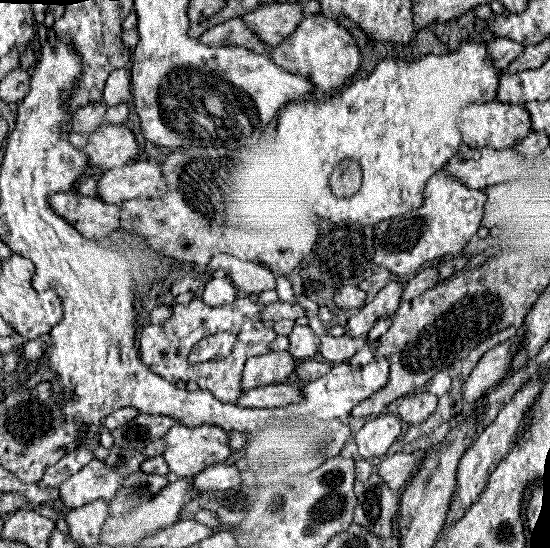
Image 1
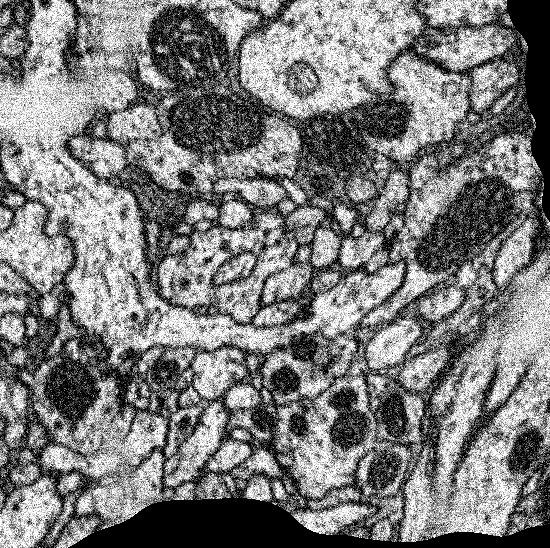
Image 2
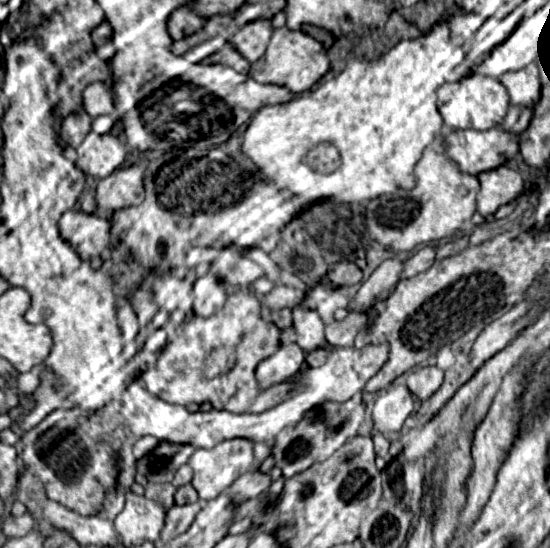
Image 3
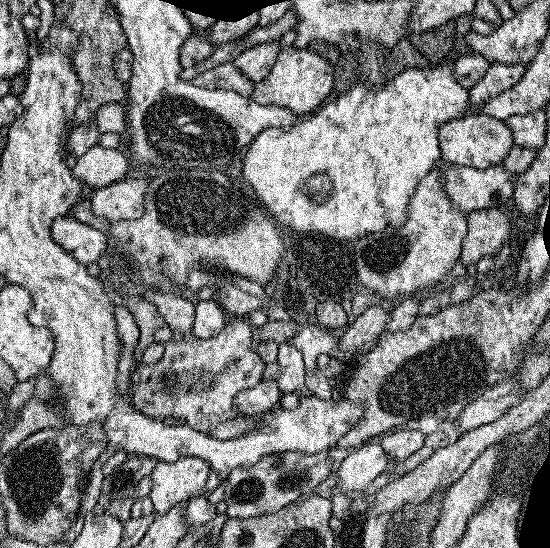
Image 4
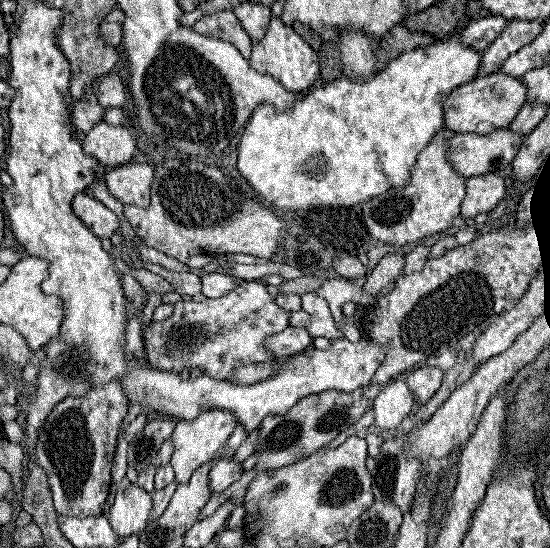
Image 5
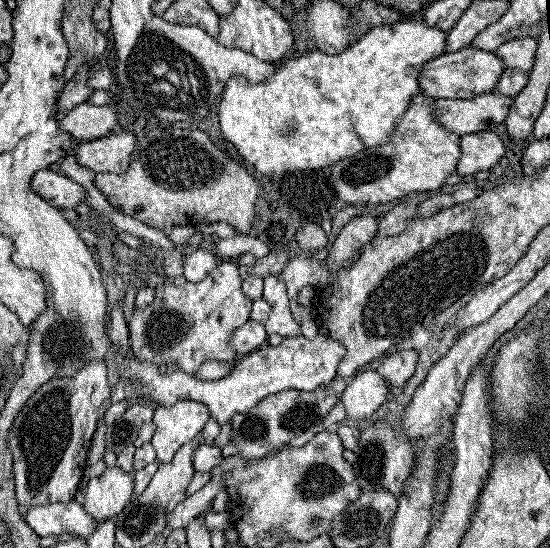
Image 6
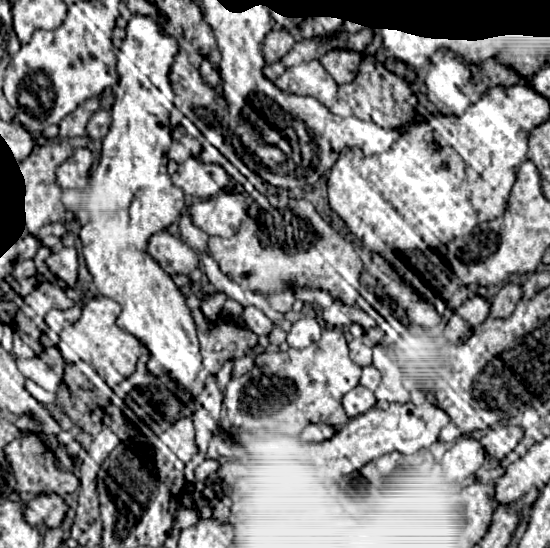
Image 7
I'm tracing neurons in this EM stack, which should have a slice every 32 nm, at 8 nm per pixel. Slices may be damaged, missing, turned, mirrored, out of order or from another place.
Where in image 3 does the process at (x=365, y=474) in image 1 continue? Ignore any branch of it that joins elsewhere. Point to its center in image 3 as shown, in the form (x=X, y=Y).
(x=382, y=445)

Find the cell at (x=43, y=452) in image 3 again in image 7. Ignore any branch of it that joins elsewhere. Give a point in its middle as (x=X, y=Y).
(x=140, y=485)

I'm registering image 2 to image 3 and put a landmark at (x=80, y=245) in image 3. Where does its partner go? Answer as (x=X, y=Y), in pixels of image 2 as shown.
(x=94, y=165)

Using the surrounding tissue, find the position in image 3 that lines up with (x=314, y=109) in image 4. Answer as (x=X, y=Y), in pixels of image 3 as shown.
(x=313, y=87)

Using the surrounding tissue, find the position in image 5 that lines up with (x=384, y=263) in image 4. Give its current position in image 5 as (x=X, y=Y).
(x=390, y=220)

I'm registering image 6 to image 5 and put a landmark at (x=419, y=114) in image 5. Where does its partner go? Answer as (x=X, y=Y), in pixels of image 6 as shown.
(x=392, y=84)

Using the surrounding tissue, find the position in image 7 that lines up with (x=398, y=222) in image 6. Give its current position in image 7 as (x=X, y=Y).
(x=504, y=306)

